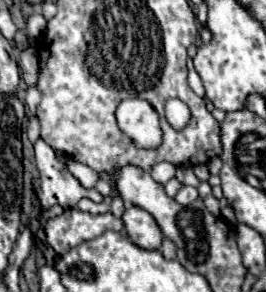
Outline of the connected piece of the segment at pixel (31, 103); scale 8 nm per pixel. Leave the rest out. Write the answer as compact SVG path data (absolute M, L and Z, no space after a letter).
M29 87L26 90L26 99L25 104L29 108L31 115L36 117L36 110L38 107L38 104L41 101L41 94L38 91L37 87Z

